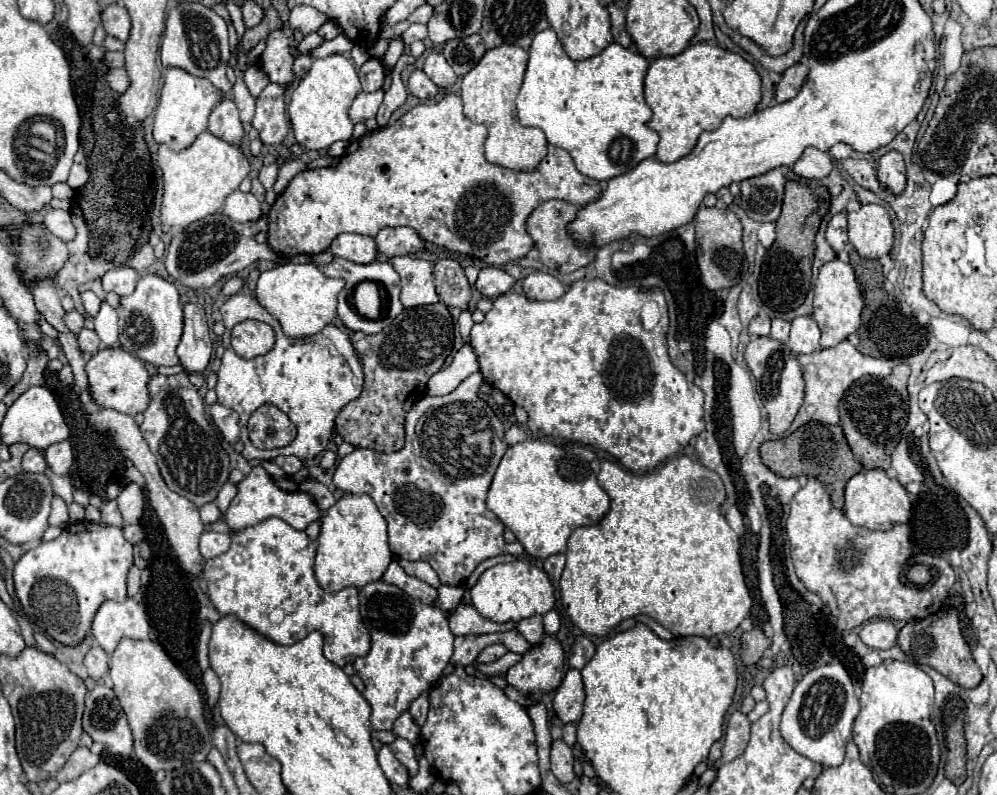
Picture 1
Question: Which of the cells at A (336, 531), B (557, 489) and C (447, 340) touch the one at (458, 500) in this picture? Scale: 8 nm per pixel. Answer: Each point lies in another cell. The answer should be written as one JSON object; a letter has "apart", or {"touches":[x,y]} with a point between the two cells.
{"A":{"touches":[379,513]},"B":{"touches":[489,488]},"C":{"touches":[404,433]}}

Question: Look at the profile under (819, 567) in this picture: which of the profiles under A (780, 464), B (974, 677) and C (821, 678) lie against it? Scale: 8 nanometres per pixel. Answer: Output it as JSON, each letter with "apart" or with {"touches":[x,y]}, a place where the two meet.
{"A":{"touches":[826,490]},"B":{"touches":[920,619]},"C":"apart"}

